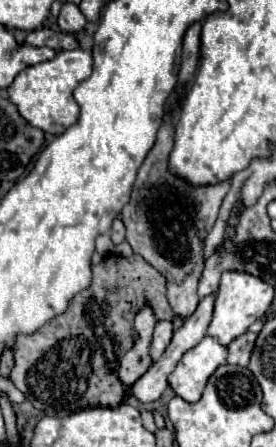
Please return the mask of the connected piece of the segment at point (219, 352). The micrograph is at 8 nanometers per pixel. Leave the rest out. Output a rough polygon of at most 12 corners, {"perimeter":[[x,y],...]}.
{"perimeter":[[212,336],[182,356],[168,382],[198,402],[208,378],[226,364],[226,346]]}

